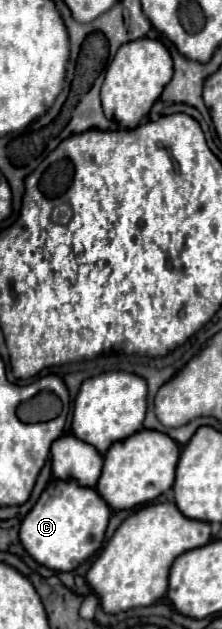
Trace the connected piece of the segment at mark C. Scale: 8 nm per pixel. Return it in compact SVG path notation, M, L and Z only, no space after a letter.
M53 480L21 522L19 540L35 562L57 572L71 572L101 548L109 512L109 506L93 488L81 488L75 480Z

